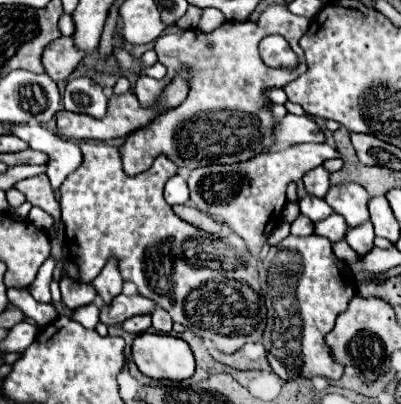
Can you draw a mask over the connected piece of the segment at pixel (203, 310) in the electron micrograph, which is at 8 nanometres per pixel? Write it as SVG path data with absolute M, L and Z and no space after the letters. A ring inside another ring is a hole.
M81 142L79 148L83 154L81 166L59 188L59 202L65 222L65 242L71 246L71 256L79 266L81 282L91 282L109 258L117 258L121 276L133 282L141 296L167 310L173 322L179 322L189 330L207 332L207 338L213 338L215 334L215 348L219 352L233 354L245 344L261 342L267 308L259 286L259 260L255 268L255 258L247 250L243 238L237 234L229 234L221 240L219 236L207 234L181 220L171 210L163 198L163 186L173 174L177 174L177 166L171 164L165 156L159 156L149 170L135 178L127 178L121 168L121 156L117 148L89 142Z

